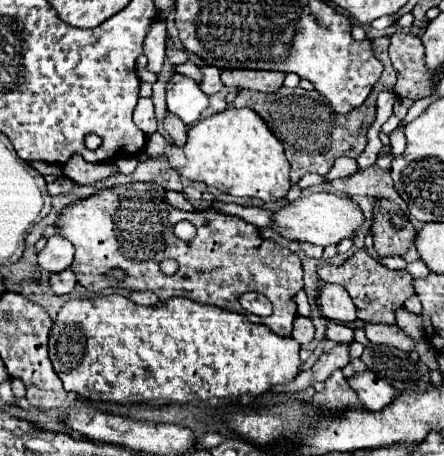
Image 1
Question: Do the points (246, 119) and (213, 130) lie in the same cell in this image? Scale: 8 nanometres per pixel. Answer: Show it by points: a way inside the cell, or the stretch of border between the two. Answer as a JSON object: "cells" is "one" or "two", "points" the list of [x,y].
{"cells":"one","points":[[246,121]]}

